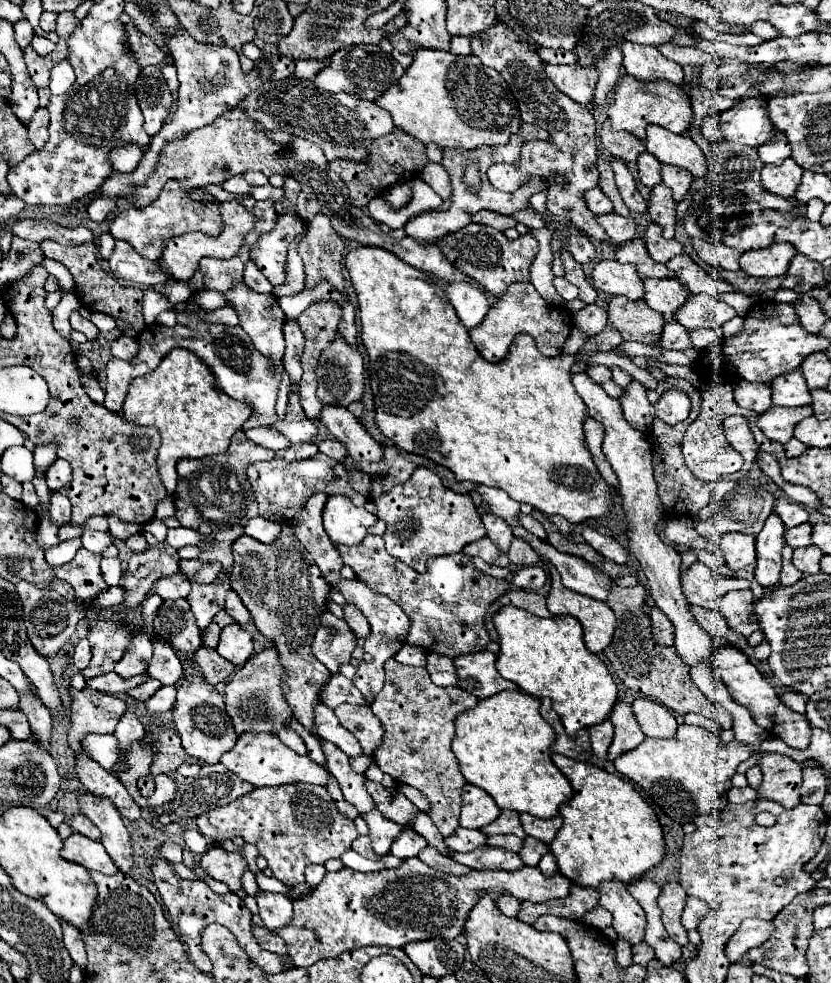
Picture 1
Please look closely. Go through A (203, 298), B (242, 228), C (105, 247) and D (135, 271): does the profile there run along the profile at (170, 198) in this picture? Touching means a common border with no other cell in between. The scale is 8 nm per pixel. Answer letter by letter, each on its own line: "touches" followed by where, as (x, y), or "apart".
A: apart
B: touches (196, 231)
C: touches (112, 235)
D: touches (135, 250)

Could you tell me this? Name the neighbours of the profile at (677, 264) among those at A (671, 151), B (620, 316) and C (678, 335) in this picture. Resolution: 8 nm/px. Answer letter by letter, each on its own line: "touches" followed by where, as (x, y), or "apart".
A: apart
B: apart
C: apart

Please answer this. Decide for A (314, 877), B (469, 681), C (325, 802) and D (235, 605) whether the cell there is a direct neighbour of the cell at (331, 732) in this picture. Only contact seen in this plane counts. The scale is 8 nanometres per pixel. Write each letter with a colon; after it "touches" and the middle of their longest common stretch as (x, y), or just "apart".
A: apart
B: apart
C: apart
D: apart

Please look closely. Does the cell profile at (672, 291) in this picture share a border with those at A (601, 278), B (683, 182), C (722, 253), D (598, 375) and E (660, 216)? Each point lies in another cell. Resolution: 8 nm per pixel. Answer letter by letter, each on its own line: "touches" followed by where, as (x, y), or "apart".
A: touches (643, 289)
B: apart
C: apart
D: apart
E: apart

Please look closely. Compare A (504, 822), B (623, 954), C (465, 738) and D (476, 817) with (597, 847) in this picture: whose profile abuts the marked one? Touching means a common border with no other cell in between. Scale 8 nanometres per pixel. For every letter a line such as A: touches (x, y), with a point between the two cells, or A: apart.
A: apart
B: apart
C: touches (566, 778)
D: apart

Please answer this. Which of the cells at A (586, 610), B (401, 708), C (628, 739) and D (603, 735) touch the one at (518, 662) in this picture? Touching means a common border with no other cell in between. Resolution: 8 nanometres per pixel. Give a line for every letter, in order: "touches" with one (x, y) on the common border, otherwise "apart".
A: touches (581, 627)
B: apart
C: touches (612, 709)
D: touches (599, 722)

